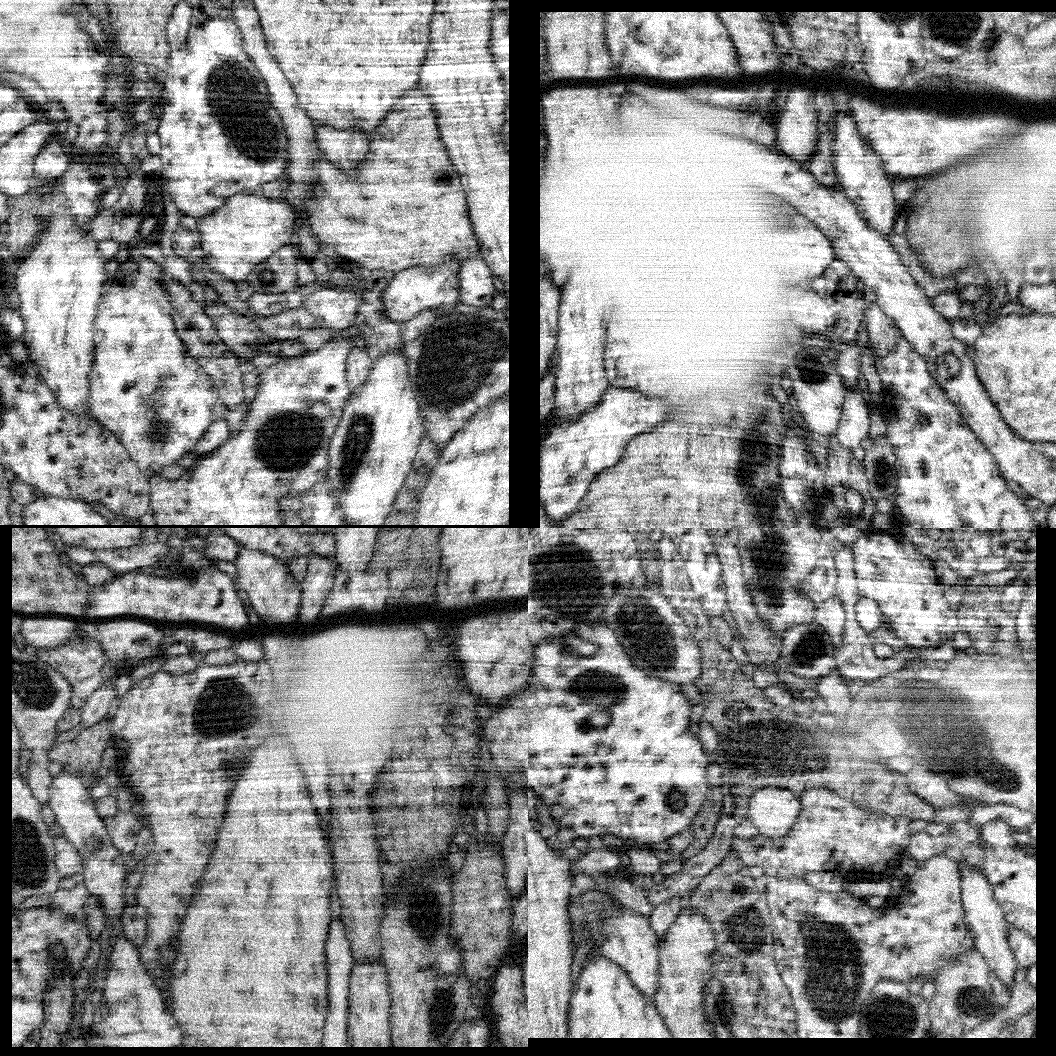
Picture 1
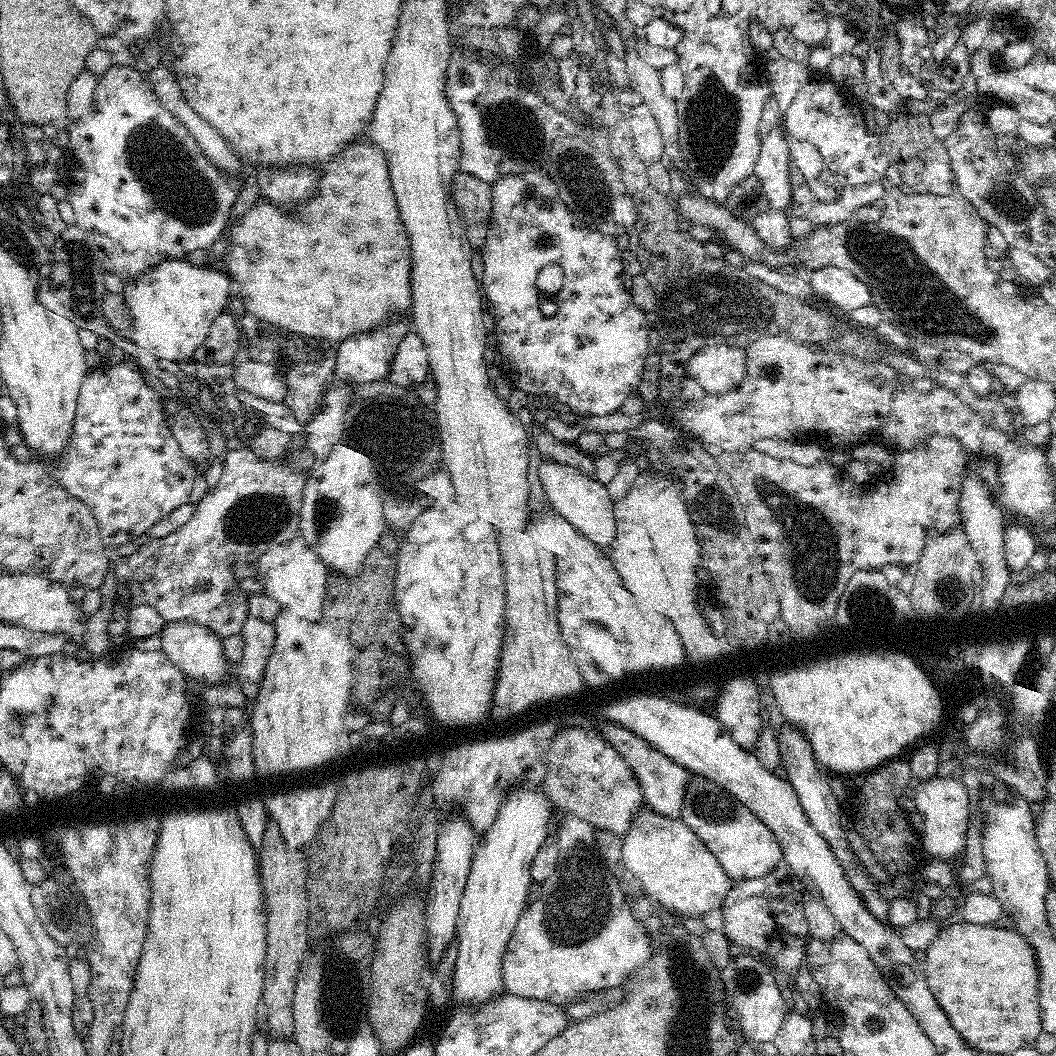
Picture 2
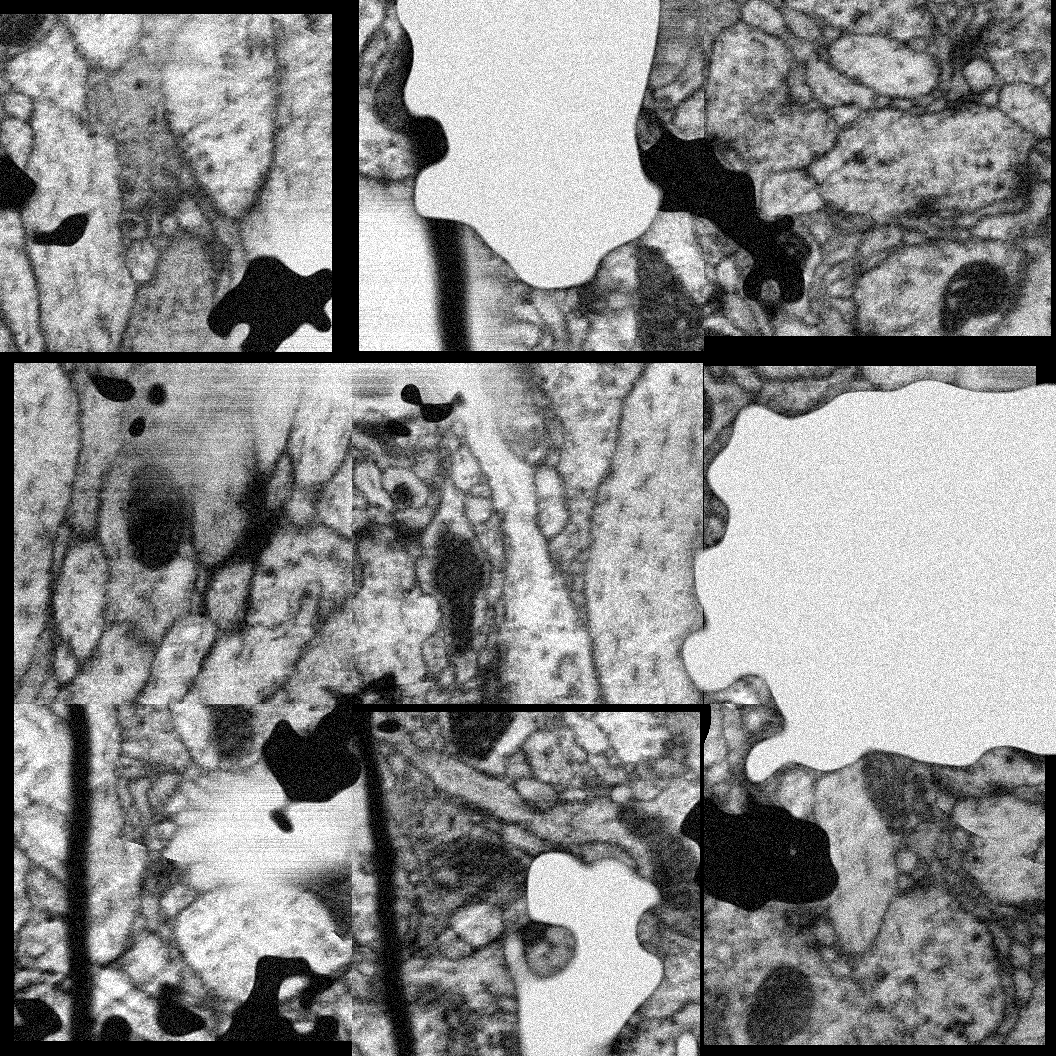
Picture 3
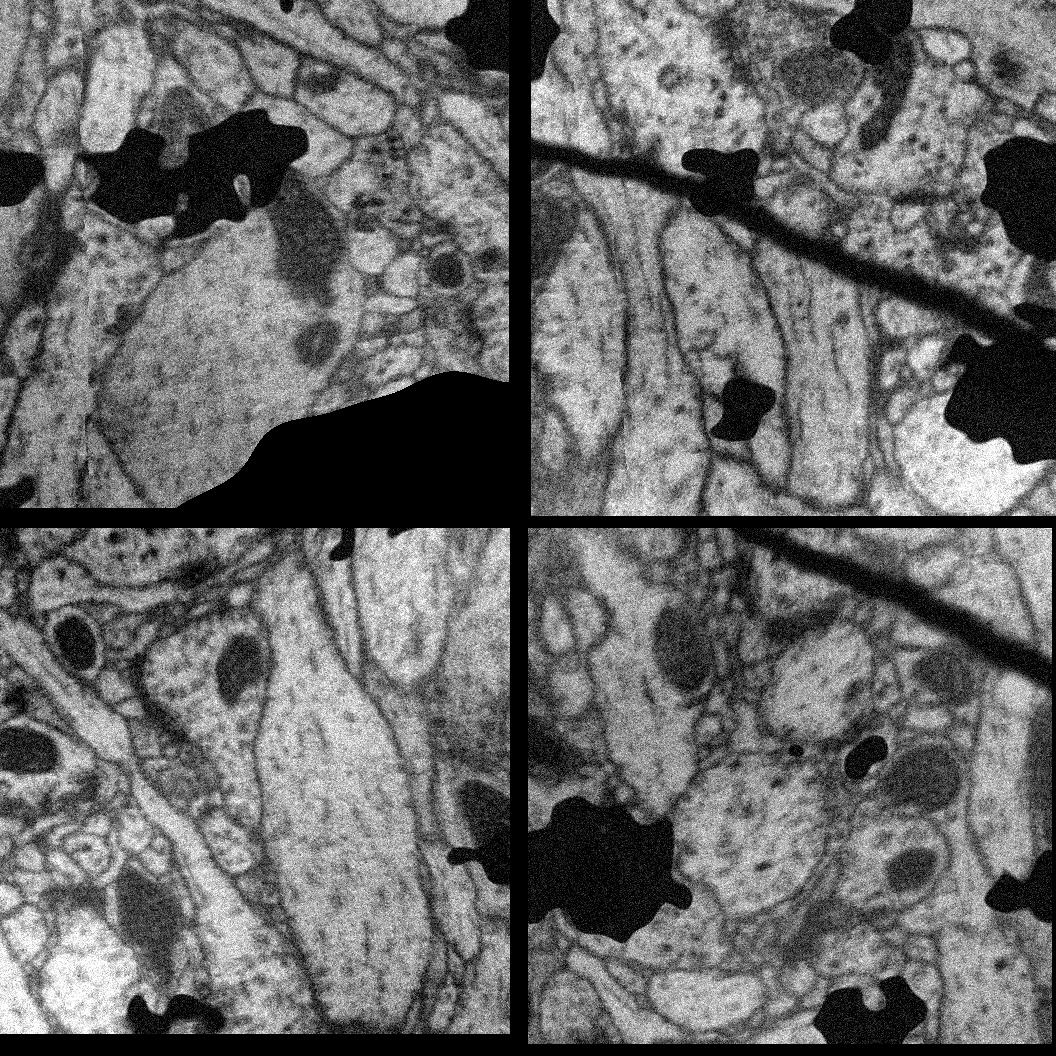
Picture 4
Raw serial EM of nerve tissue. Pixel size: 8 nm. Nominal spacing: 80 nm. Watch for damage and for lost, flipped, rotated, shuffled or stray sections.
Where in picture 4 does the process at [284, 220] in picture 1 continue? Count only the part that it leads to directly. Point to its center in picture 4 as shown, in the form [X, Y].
[823, 683]

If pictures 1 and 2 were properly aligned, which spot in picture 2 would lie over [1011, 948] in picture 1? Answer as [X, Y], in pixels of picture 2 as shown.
[1000, 537]

